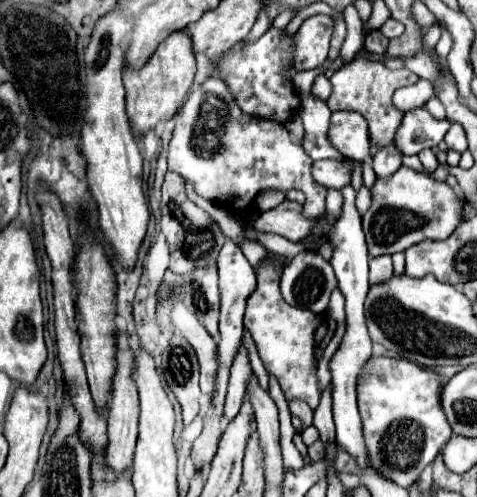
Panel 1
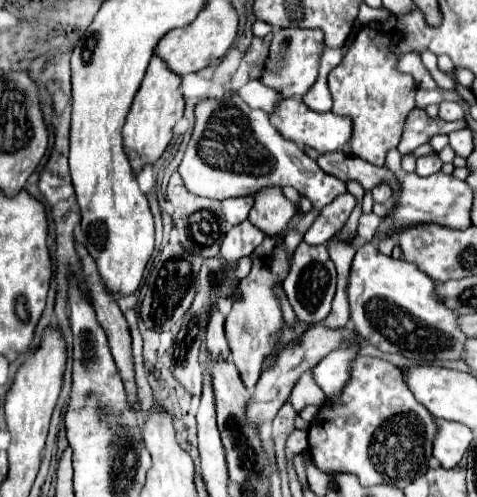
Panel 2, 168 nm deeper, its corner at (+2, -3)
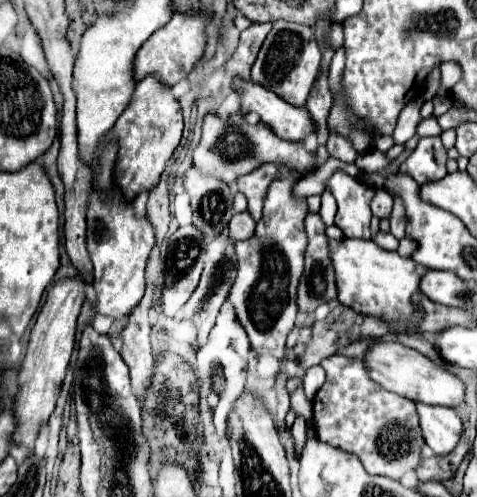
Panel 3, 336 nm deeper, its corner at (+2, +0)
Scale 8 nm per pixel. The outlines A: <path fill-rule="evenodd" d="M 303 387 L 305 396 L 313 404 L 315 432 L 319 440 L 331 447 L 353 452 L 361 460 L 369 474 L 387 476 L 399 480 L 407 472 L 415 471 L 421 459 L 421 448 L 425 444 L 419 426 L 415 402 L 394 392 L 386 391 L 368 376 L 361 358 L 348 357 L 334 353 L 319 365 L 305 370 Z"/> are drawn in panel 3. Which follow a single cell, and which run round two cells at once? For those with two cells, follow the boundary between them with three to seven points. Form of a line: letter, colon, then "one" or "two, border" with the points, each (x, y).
A: two, border (319, 364), (325, 374), (325, 378), (312, 399)

